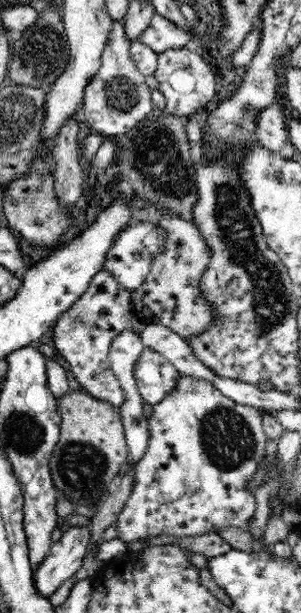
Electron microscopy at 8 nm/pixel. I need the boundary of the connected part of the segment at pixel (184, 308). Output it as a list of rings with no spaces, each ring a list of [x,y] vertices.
[[[138,196],[131,199],[129,208],[134,223],[152,222],[163,228],[167,235],[165,250],[153,259],[150,273],[131,294],[134,315],[144,325],[162,324],[186,340],[194,334],[204,332],[212,318],[197,290],[197,281],[200,280],[201,274],[204,274],[210,255],[197,227],[192,221],[184,221],[178,215],[156,209]]]

